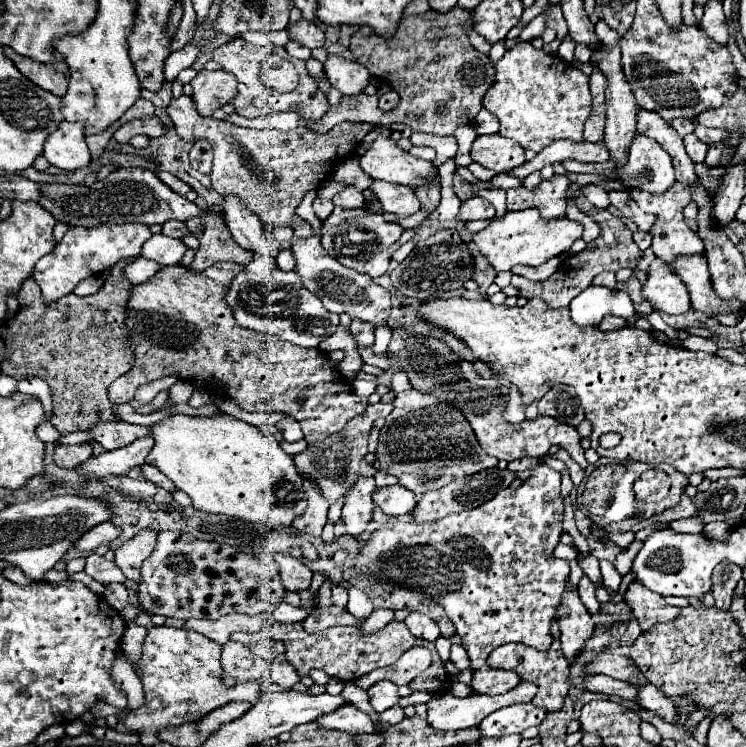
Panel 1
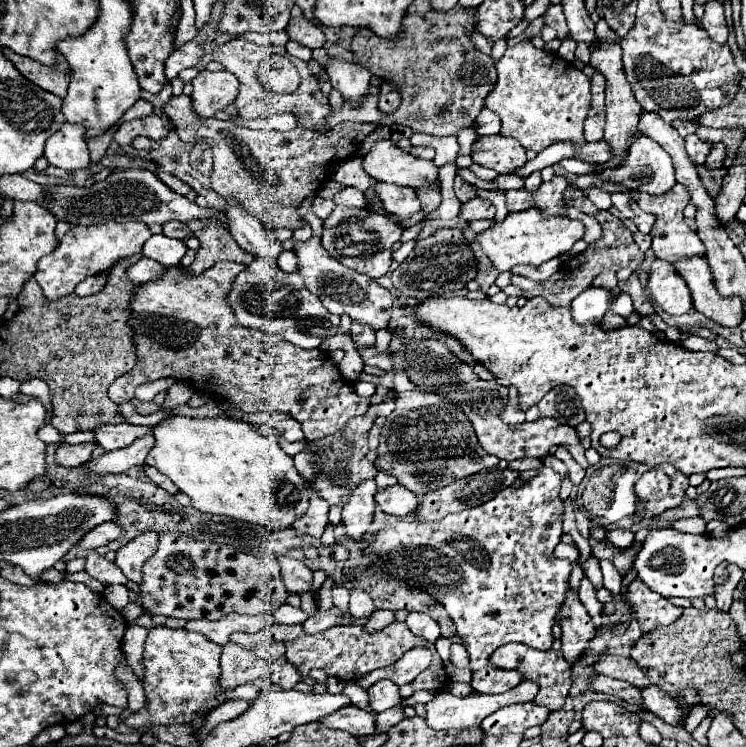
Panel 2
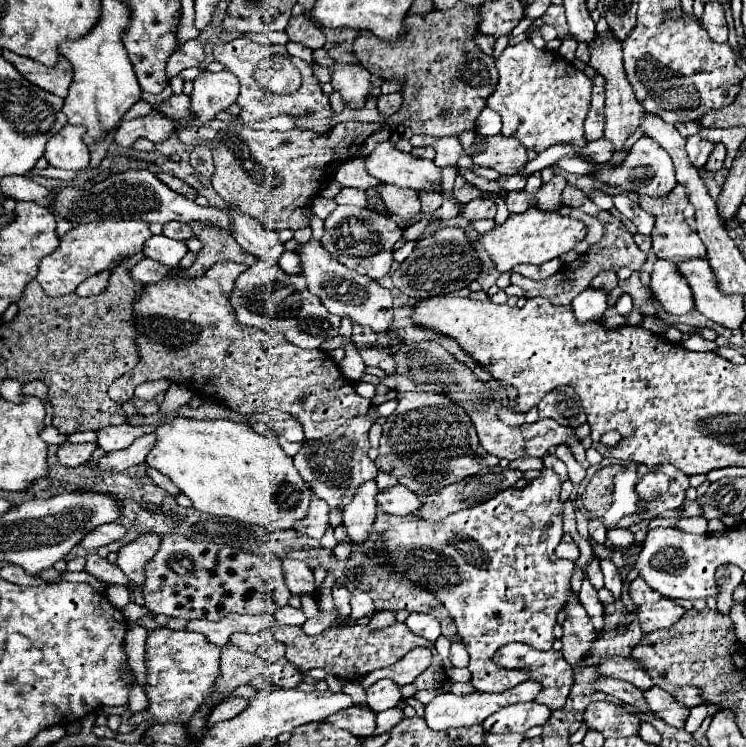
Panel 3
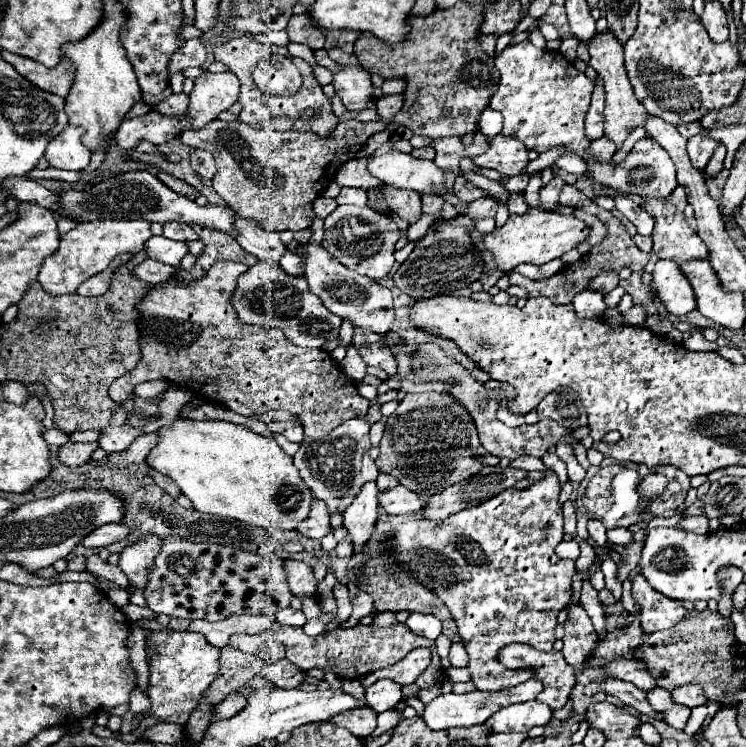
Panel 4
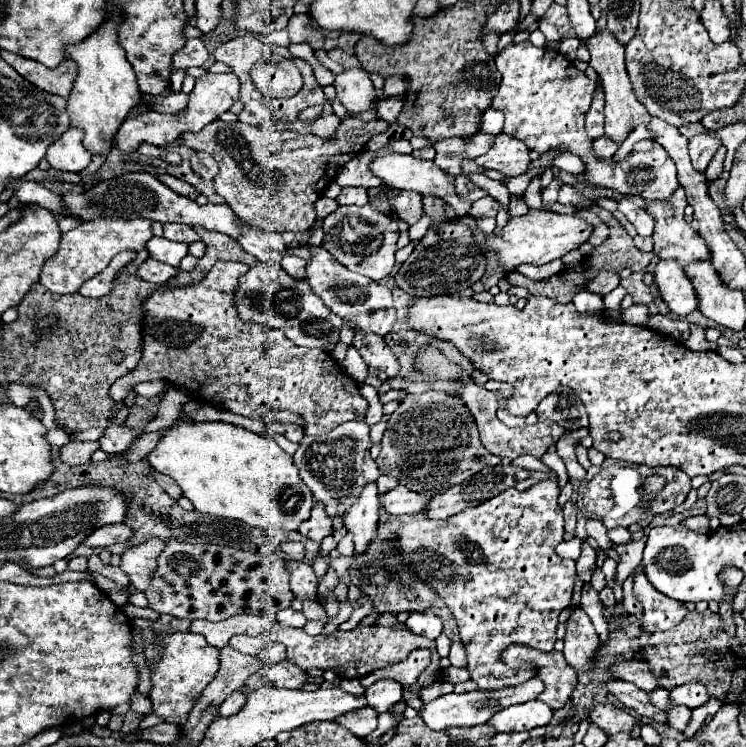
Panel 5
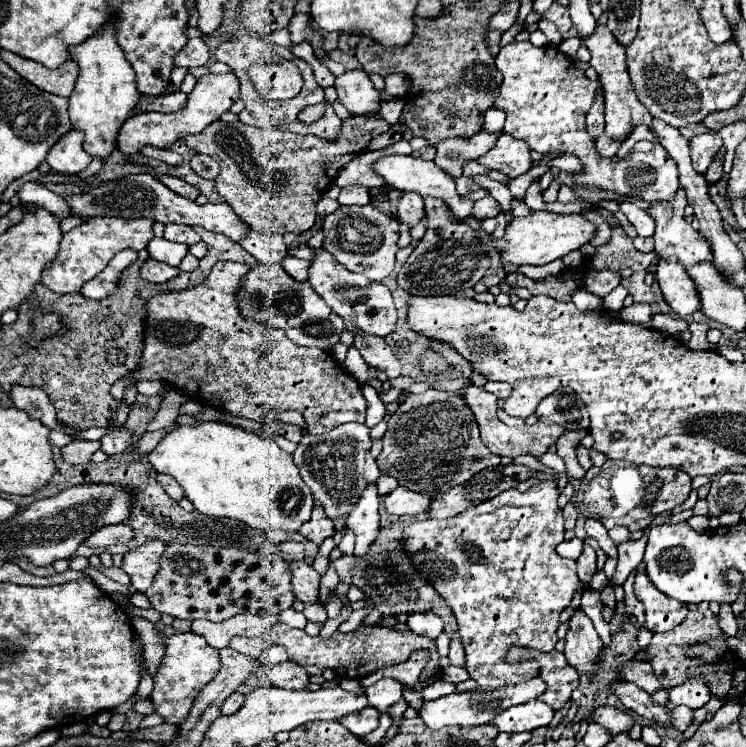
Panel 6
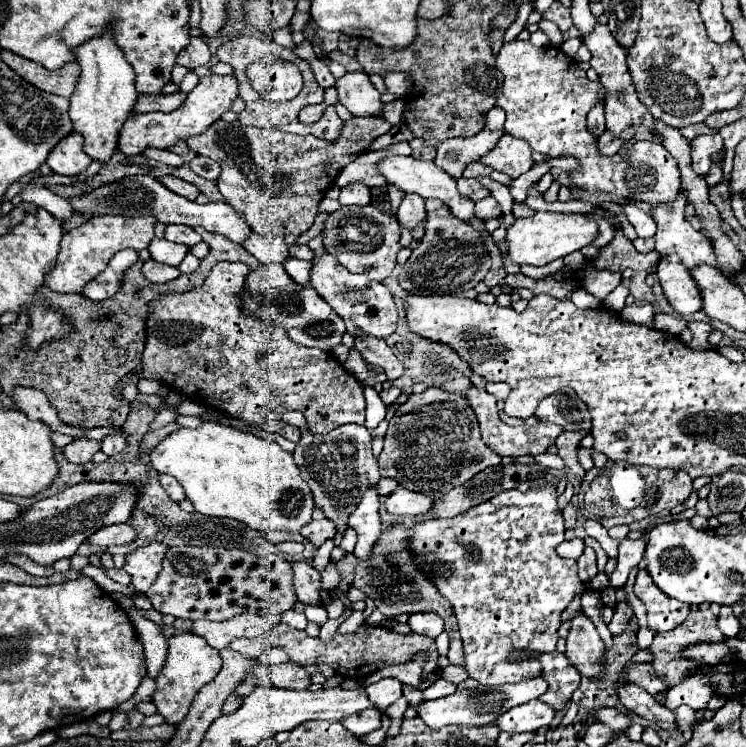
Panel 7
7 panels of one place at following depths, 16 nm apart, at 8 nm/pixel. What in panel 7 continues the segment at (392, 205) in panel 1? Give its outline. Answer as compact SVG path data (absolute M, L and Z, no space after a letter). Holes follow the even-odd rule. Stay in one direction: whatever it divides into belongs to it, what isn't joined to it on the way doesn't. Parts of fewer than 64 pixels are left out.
M404 194L400 206L400 224L404 224L408 230L418 226L426 218L426 208L424 208L424 198L416 194Z

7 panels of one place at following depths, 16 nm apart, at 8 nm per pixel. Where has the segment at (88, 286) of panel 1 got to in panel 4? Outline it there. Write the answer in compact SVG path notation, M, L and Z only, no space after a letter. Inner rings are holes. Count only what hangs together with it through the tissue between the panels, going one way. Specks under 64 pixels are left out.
M118 256L104 272L100 272L100 274L96 274L96 276L92 276L92 278L88 278L86 282L82 282L80 284L80 288L76 290L80 296L98 296L98 294L104 294L106 290L108 290L108 284L110 284L110 278L112 278L112 272L120 266L120 264L124 264L126 260L130 260L130 256Z

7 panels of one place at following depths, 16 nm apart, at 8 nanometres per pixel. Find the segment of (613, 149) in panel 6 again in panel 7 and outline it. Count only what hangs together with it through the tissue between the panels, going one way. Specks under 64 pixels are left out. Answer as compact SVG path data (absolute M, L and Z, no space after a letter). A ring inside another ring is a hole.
M628 128L620 138L614 138L612 134L604 132L604 134L598 138L598 152L600 152L602 156L614 156L614 154L620 150L620 146L622 146L628 138L634 136L634 132L636 132L636 128Z

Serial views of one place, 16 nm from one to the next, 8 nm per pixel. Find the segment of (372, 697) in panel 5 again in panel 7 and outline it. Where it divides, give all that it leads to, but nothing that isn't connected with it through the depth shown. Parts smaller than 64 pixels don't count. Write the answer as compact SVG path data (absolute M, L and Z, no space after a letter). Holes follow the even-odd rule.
M382 678L376 684L370 684L366 688L368 692L368 700L380 710L386 712L386 708L390 704L394 704L400 696L402 696L402 684L394 678Z

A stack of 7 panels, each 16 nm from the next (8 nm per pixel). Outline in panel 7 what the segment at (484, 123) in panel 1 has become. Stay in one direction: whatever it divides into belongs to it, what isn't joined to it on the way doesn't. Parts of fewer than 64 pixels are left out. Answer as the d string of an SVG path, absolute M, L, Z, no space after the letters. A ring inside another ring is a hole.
M493 107L486 114L485 128L493 131L498 130L504 126L506 120L506 114L504 110L498 107Z

